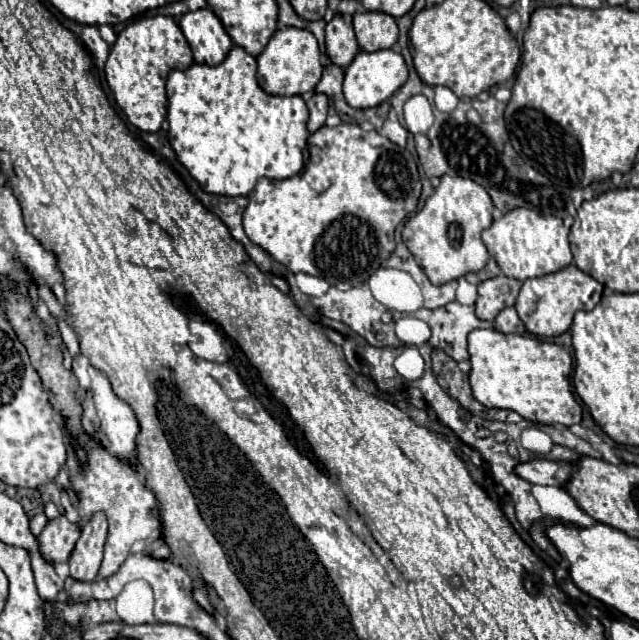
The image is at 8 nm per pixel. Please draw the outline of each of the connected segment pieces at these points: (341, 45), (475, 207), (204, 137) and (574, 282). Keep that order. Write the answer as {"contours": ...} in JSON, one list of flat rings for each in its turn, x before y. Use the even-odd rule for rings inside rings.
{"contours":[[[335,15,329,23,327,23,327,55,329,59,339,65,339,67,347,67,357,51,359,51,359,43,355,39,353,33,353,25,349,19,345,19,343,15]],[[443,175,439,187,435,187,423,209,407,219,401,233,403,243,417,257,429,281,433,285,443,285,485,267,489,253,481,241,481,231,491,227,491,213,491,197,479,183,473,183,473,179]],[[233,47,225,61,211,67,193,63,185,71,171,71,167,77,167,121,169,143,179,161,201,183,207,193,215,195,249,195,259,179,289,179,303,169,303,149,307,145,309,111,303,97,279,97,265,93,257,83,257,59,241,47]],[[569,265,557,273,549,273,537,279,527,279,519,291,515,309,525,325,525,329,539,337,557,337,565,333,571,323,573,315,581,309,593,309,603,293,603,285,597,283,591,275,585,275,575,265]]]}

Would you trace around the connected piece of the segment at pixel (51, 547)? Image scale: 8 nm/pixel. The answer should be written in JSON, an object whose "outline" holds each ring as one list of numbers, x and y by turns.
{"outline":[[61,513,59,517,51,519,39,535,41,553,45,555,45,559,49,559,49,563,63,563,69,559,79,535,81,525,69,521,67,515]]}

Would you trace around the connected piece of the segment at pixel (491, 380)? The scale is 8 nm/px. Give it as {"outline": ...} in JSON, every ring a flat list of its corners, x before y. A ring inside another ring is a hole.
{"outline":[[475,329,469,333,473,395,485,407,511,409,523,419,541,425,571,427,581,423,583,409,571,393,573,359,559,345,527,335,505,335,495,329]]}

